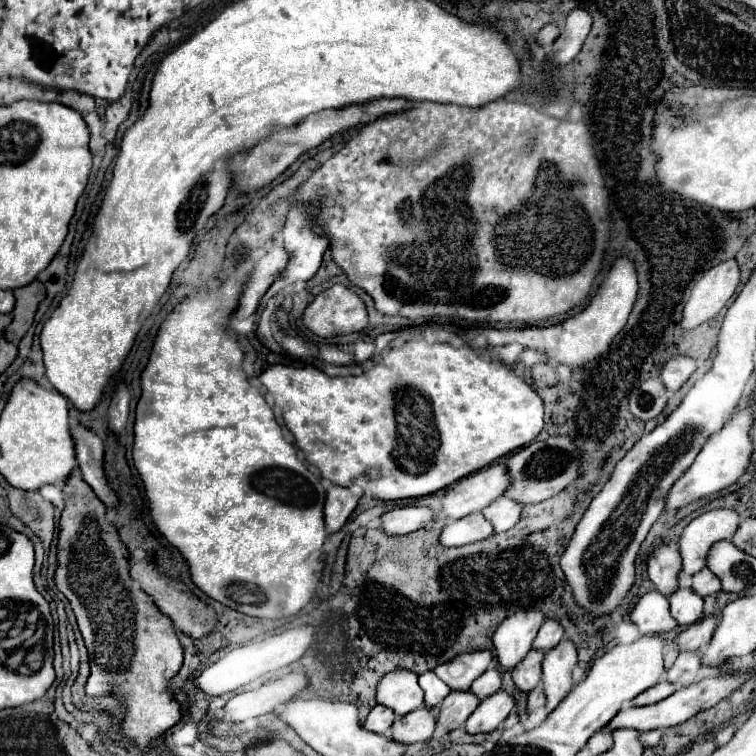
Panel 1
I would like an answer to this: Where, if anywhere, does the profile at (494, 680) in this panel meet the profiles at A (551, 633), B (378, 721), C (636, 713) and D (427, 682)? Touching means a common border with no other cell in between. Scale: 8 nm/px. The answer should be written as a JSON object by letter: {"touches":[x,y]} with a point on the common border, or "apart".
{"A":"apart","B":"apart","C":"apart","D":"apart"}

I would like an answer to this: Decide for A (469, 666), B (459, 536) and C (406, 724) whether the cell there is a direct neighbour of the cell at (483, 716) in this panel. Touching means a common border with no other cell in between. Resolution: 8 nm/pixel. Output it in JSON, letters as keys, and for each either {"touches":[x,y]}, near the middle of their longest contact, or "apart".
{"A":"apart","B":"apart","C":"apart"}

